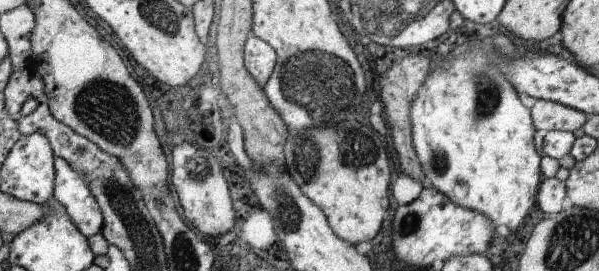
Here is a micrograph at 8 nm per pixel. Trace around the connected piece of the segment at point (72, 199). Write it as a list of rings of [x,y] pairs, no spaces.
[[[60,157],[54,160],[54,170],[57,174],[55,176],[54,200],[66,209],[67,214],[70,214],[70,220],[86,236],[100,232],[105,227],[105,218],[102,216],[102,210],[99,209],[94,194],[90,192],[83,178],[75,173],[75,170],[72,170],[71,166]]]

